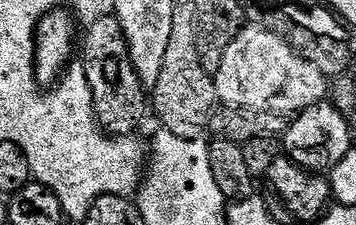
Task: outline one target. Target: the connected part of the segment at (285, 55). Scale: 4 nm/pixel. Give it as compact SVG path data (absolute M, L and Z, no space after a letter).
M248 26L236 33L233 41L224 45L228 56L219 56L215 83L217 99L222 105L232 105L235 108L252 108L256 112L273 112L280 114L296 114L307 106L322 103L330 95L330 81L305 56L300 56L278 32L260 26Z

